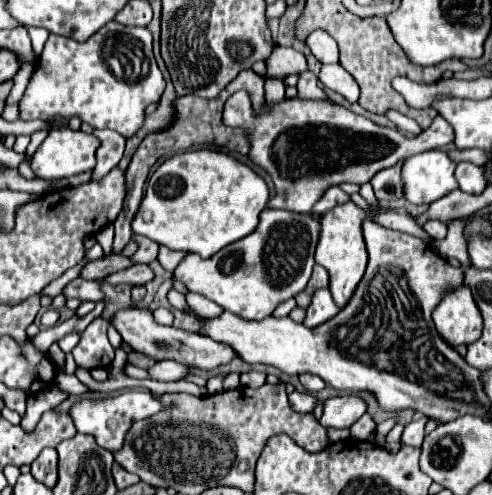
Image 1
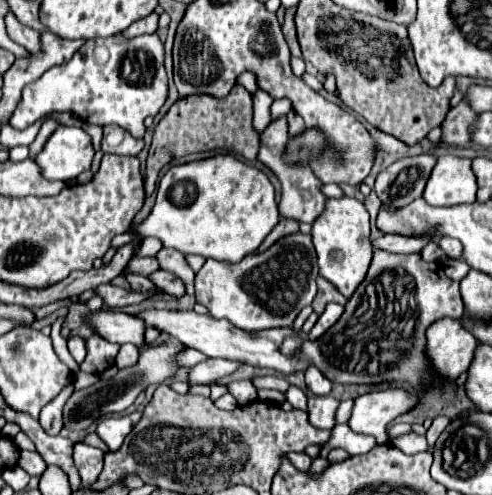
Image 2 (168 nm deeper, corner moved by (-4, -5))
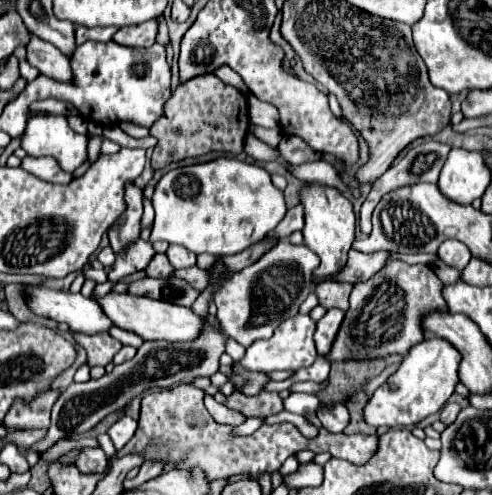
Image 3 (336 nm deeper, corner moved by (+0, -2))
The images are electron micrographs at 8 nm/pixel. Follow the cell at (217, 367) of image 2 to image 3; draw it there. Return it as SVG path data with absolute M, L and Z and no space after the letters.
M297 314L297 316L281 322L281 326L277 326L277 330L271 338L253 342L253 346L249 346L245 350L245 356L235 364L243 366L245 370L253 370L253 372L271 372L271 370L295 372L299 368L311 366L317 358L317 350L313 344L313 332L315 332L315 322L309 318L309 314Z

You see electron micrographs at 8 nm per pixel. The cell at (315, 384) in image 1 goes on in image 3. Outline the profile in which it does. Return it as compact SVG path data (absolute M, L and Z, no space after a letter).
M317 356L317 362L313 362L313 366L307 366L305 370L297 370L293 374L293 382L299 380L311 380L311 382L325 382L329 376L329 362L323 356Z

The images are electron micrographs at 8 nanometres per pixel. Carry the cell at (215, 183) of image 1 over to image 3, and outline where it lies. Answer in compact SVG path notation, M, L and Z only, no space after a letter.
M217 158L203 164L169 170L155 186L153 208L155 208L155 222L151 230L151 242L165 240L169 244L185 246L193 254L207 252L213 256L231 256L263 240L281 222L287 210L283 192L273 186L267 170L235 158Z

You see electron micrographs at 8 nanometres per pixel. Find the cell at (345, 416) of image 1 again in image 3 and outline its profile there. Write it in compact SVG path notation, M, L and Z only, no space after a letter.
M429 338L413 346L401 360L397 372L393 372L383 386L375 390L375 394L367 400L363 408L363 420L373 426L415 426L429 414L435 414L443 408L449 396L459 382L457 368L461 362L459 350L445 342L443 338Z

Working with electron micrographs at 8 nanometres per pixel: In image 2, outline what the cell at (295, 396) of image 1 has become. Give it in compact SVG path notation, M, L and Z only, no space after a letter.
M311 397L309 399L309 421L317 429L327 429L331 431L335 423L335 413L337 413L339 401L333 397Z

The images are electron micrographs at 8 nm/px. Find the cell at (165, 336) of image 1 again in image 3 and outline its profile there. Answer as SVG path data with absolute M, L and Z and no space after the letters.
M45 286L33 290L29 308L39 316L51 318L55 322L65 322L73 332L101 334L109 332L113 326L113 322L101 314L101 306L97 306L95 300L81 294L49 290Z

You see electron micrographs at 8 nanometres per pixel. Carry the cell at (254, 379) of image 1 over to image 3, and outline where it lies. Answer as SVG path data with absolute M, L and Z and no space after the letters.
M327 380L319 384L311 381L298 382L295 384L291 384L291 388L289 388L289 390L292 392L305 392L308 394L316 395L317 392L319 392L319 390L323 390L323 388L325 388L328 383L329 382L327 382Z

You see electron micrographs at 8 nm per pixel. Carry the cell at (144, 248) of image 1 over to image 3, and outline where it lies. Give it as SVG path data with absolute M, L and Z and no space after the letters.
M171 244L165 254L167 254L167 258L169 258L169 262L171 262L173 266L193 266L193 264L195 264L195 254L189 252L189 250L183 248L183 246Z

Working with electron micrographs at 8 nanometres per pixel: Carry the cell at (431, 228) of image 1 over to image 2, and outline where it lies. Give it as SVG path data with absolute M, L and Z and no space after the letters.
M447 237L441 239L439 247L447 253L449 259L461 259L461 255L463 255L463 245L457 239L451 239L451 237L449 239Z

